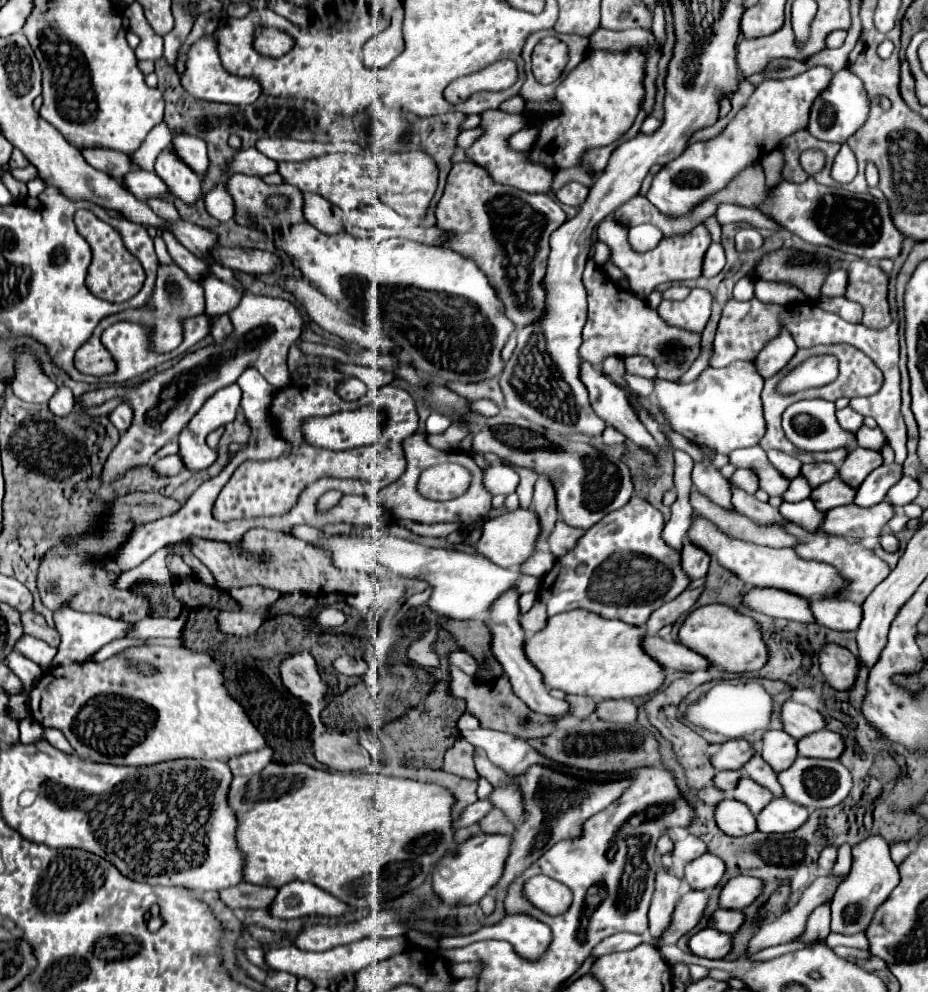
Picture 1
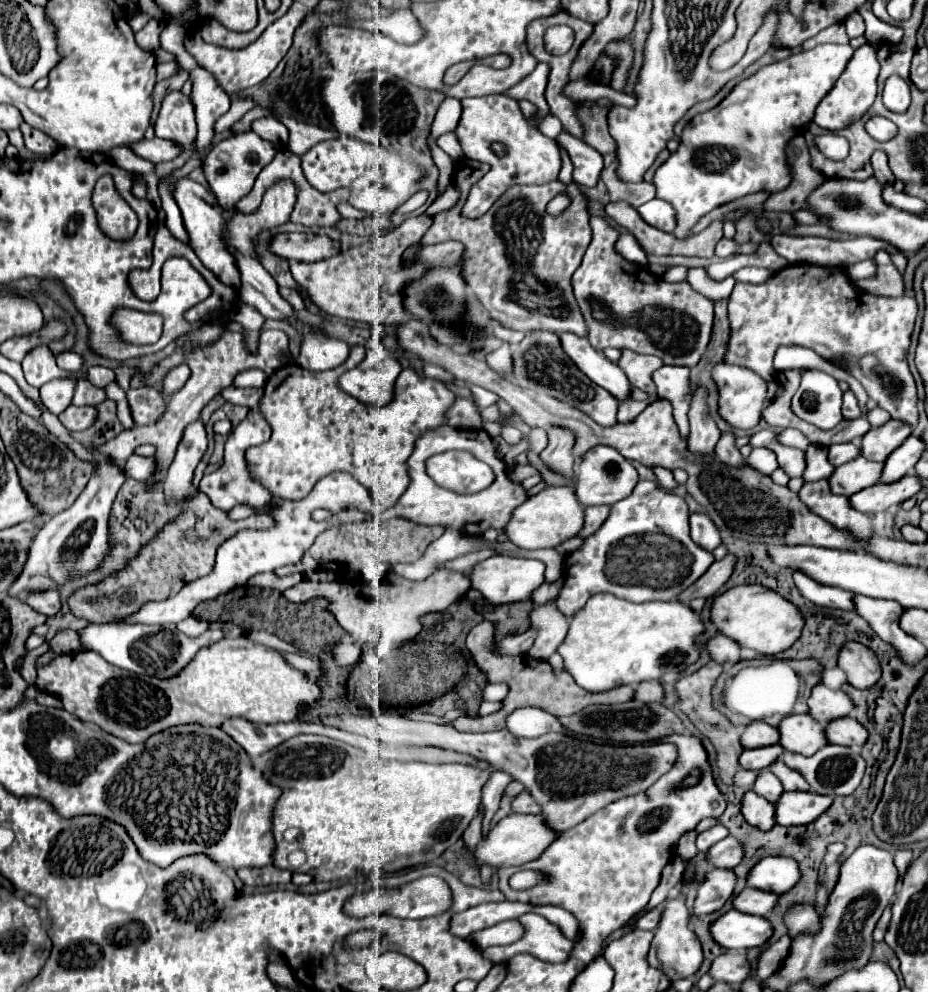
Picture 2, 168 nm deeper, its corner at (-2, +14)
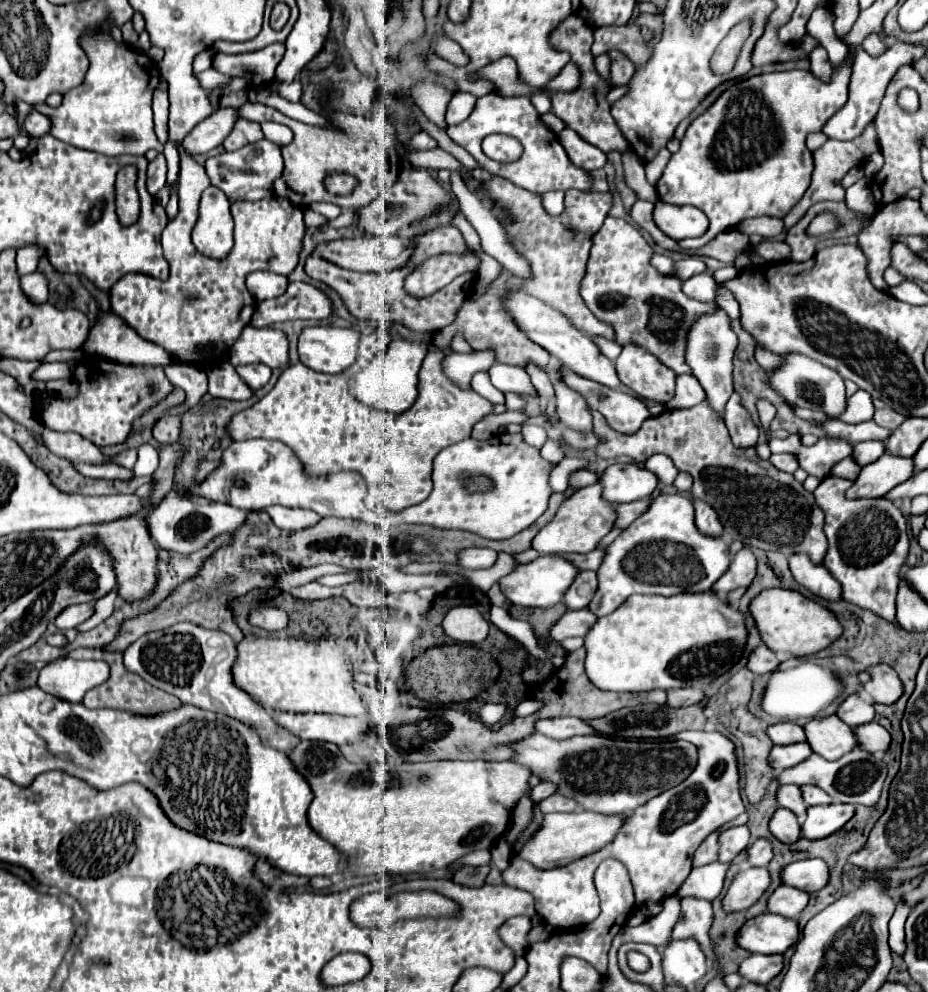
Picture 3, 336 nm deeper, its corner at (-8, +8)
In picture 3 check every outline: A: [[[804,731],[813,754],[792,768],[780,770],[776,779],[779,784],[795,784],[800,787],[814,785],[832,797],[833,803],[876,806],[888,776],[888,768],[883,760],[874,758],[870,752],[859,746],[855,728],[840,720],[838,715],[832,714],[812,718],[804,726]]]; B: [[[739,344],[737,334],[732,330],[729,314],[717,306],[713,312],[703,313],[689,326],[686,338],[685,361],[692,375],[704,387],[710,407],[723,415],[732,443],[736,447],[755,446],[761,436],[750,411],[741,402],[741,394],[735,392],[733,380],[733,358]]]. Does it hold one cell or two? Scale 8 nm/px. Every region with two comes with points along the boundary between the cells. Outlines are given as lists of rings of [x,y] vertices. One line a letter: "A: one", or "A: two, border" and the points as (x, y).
A: two, border (858, 746), (833, 760), (827, 759), (819, 753), (813, 753)
B: two, border (734, 392), (725, 403), (723, 415)

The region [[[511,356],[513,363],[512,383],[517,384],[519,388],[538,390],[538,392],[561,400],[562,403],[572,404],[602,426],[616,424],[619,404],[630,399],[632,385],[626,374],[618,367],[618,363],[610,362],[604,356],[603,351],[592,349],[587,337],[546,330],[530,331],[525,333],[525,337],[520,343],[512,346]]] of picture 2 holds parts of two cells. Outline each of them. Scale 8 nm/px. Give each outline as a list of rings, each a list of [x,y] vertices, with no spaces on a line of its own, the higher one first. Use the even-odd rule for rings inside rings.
[[[546,330],[525,333],[523,340],[512,346],[511,356],[513,363],[511,382],[517,384],[519,388],[538,390],[561,400],[562,403],[572,404],[602,426],[617,423],[616,416],[621,402],[601,386],[594,385],[592,380],[580,371],[578,365],[574,364],[562,349],[559,333]]]
[[[559,333],[559,338],[564,352],[594,385],[607,390],[619,402],[630,399],[632,385],[623,370],[618,367],[618,363],[610,362],[603,351],[592,349],[587,337]]]

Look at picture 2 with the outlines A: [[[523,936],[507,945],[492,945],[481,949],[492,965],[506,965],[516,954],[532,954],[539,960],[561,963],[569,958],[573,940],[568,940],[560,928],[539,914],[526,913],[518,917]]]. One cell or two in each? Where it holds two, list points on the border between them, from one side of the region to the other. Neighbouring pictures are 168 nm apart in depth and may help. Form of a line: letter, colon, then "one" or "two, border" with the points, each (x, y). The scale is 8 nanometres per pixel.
A: one

